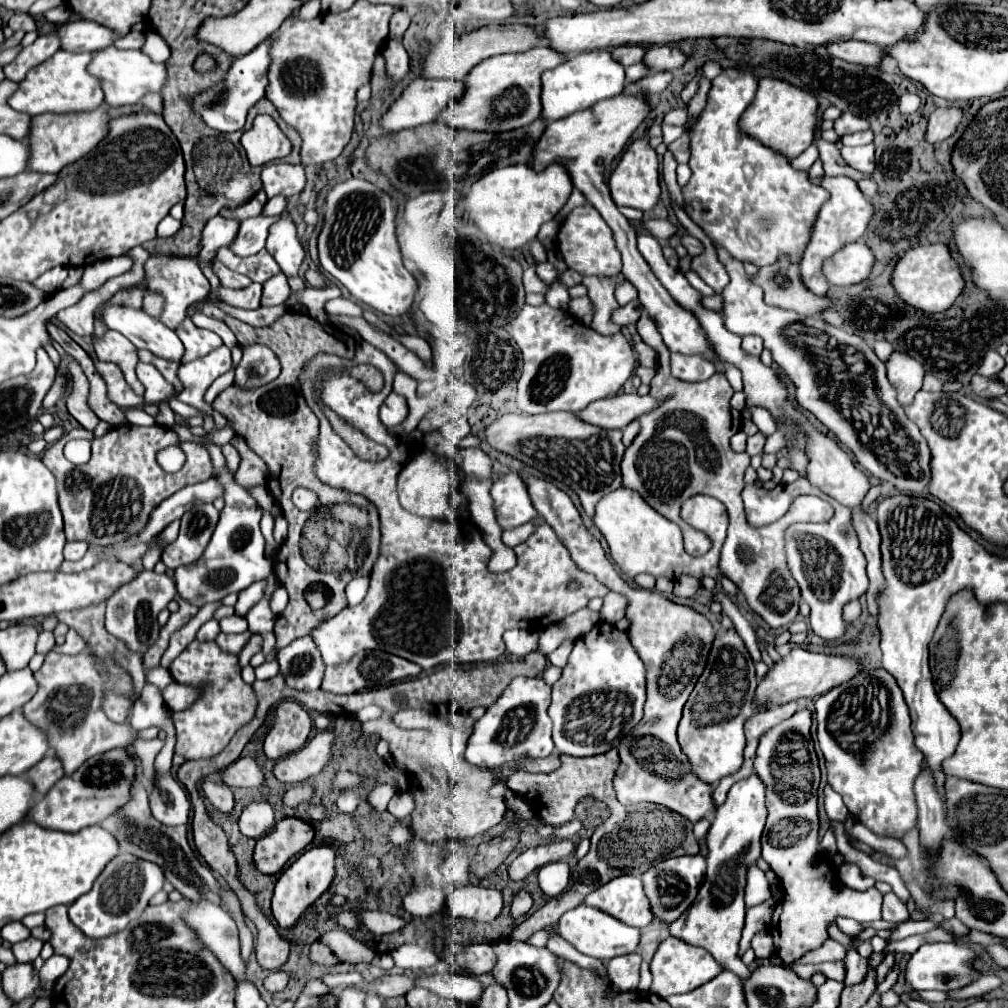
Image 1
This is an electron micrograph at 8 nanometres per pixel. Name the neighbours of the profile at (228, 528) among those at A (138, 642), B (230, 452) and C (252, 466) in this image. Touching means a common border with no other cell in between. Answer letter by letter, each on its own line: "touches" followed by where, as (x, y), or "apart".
A: touches (175, 585)
B: touches (225, 461)
C: touches (238, 482)

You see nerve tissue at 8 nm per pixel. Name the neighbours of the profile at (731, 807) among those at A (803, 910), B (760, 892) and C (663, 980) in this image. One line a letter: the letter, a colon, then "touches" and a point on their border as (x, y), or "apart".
A: touches (765, 807)
B: touches (745, 884)
C: touches (699, 947)

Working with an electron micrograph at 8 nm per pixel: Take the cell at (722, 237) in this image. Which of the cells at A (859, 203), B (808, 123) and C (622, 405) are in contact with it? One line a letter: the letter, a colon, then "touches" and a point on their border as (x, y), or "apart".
A: touches (816, 217)
B: touches (753, 136)
C: apart

